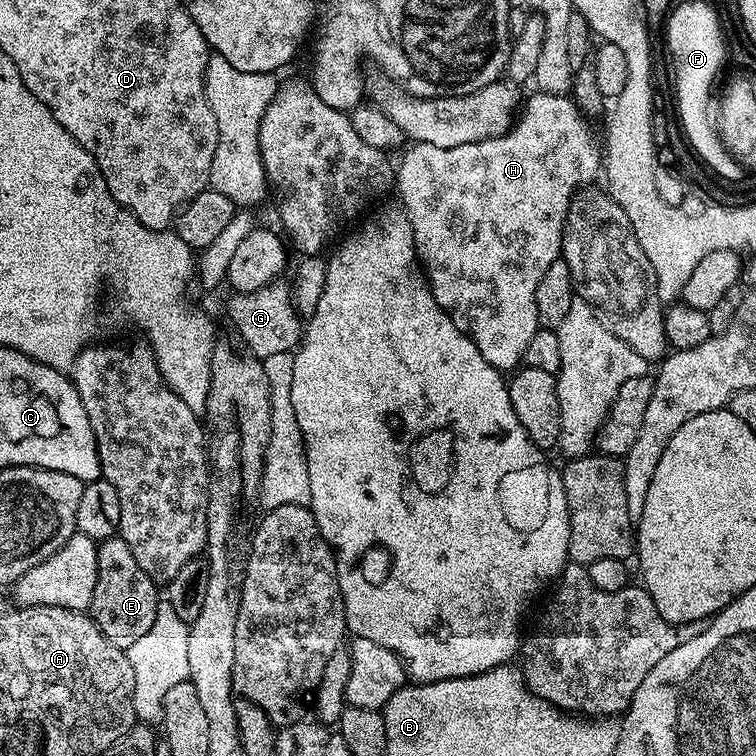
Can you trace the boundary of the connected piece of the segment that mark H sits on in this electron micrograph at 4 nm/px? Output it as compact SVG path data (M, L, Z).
M533 91L533 96L523 101L514 123L508 131L500 136L491 136L478 142L470 142L466 146L454 146L453 148L439 148L429 144L413 143L412 149L400 160L400 168L394 172L394 188L400 191L399 203L405 214L410 218L410 226L414 230L414 246L416 247L416 259L422 269L431 288L438 306L478 346L482 358L490 362L502 374L511 373L521 367L524 359L524 351L534 338L534 334L541 328L538 318L538 302L536 291L538 282L542 282L542 274L550 270L550 266L556 260L561 259L564 246L564 227L568 221L568 207L572 205L572 197L585 186L591 185L596 175L602 172L602 144L596 141L592 128L588 125L589 117L584 115L571 95L557 94L554 92Z

